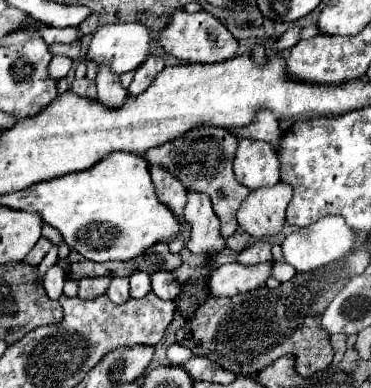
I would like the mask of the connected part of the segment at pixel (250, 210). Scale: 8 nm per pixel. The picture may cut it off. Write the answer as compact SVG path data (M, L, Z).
M277 183L251 191L237 211L239 227L255 239L277 235L285 225L285 209L291 201L293 187Z

